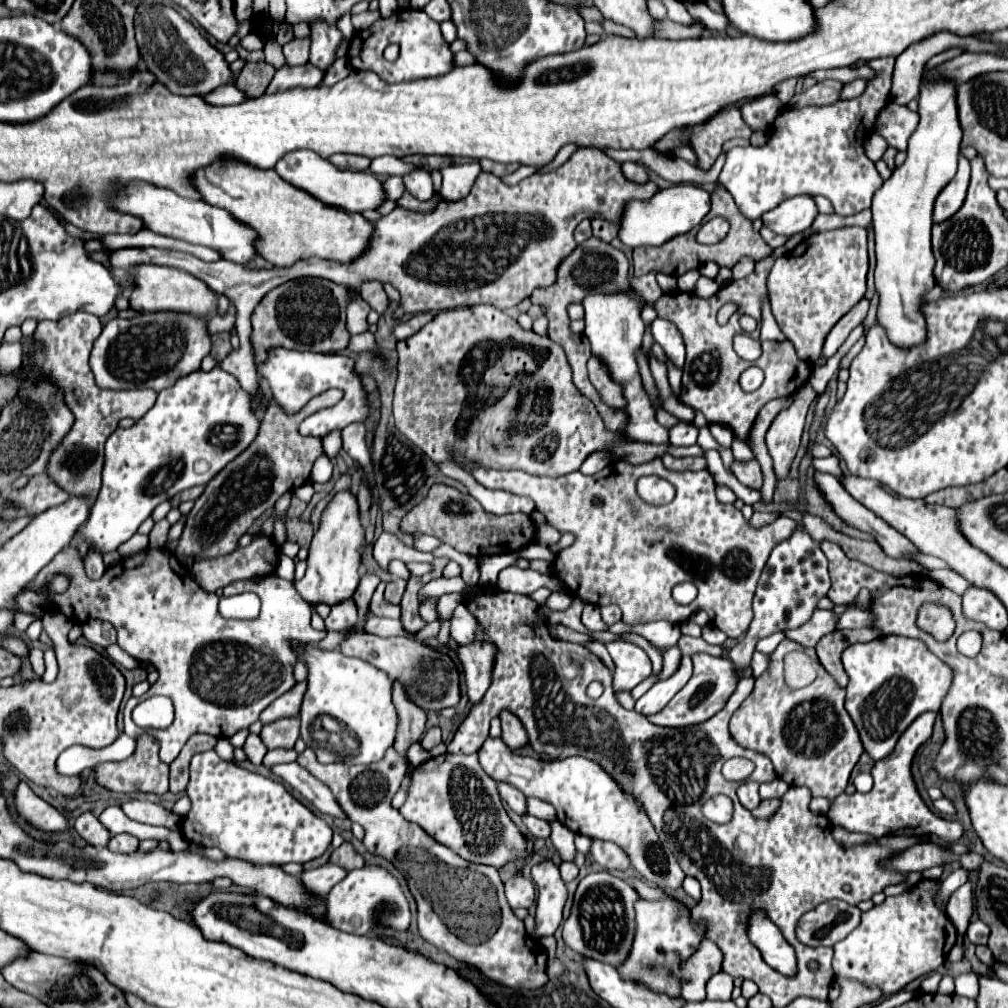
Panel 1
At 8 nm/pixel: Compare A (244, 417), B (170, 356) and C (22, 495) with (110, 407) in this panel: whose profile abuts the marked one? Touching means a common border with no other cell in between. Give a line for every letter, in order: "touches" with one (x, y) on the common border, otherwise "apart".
A: touches (103, 465)
B: touches (110, 388)
C: touches (57, 483)

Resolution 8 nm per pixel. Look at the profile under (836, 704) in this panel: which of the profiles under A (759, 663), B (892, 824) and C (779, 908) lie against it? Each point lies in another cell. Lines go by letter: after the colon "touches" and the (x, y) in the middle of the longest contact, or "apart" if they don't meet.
A: touches (766, 668)
B: touches (837, 797)
C: touches (746, 747)

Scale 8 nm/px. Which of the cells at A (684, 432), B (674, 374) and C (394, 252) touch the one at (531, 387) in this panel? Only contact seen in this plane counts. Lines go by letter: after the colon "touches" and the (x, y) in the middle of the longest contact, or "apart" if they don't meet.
A: touches (682, 446)
B: apart
C: touches (472, 305)

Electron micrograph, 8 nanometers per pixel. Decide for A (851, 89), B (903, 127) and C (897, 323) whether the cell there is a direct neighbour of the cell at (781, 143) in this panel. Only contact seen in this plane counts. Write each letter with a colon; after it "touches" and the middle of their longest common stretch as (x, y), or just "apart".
A: touches (858, 95)
B: touches (879, 114)
C: touches (874, 195)

